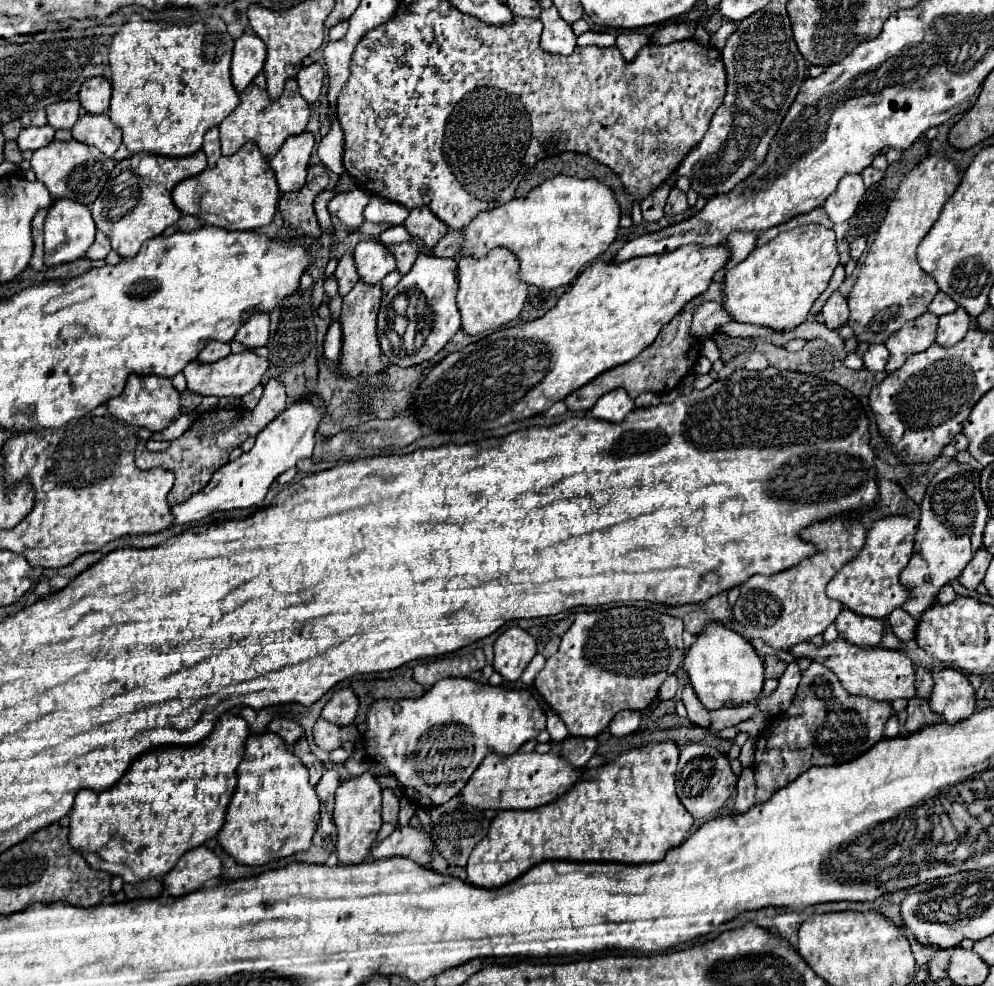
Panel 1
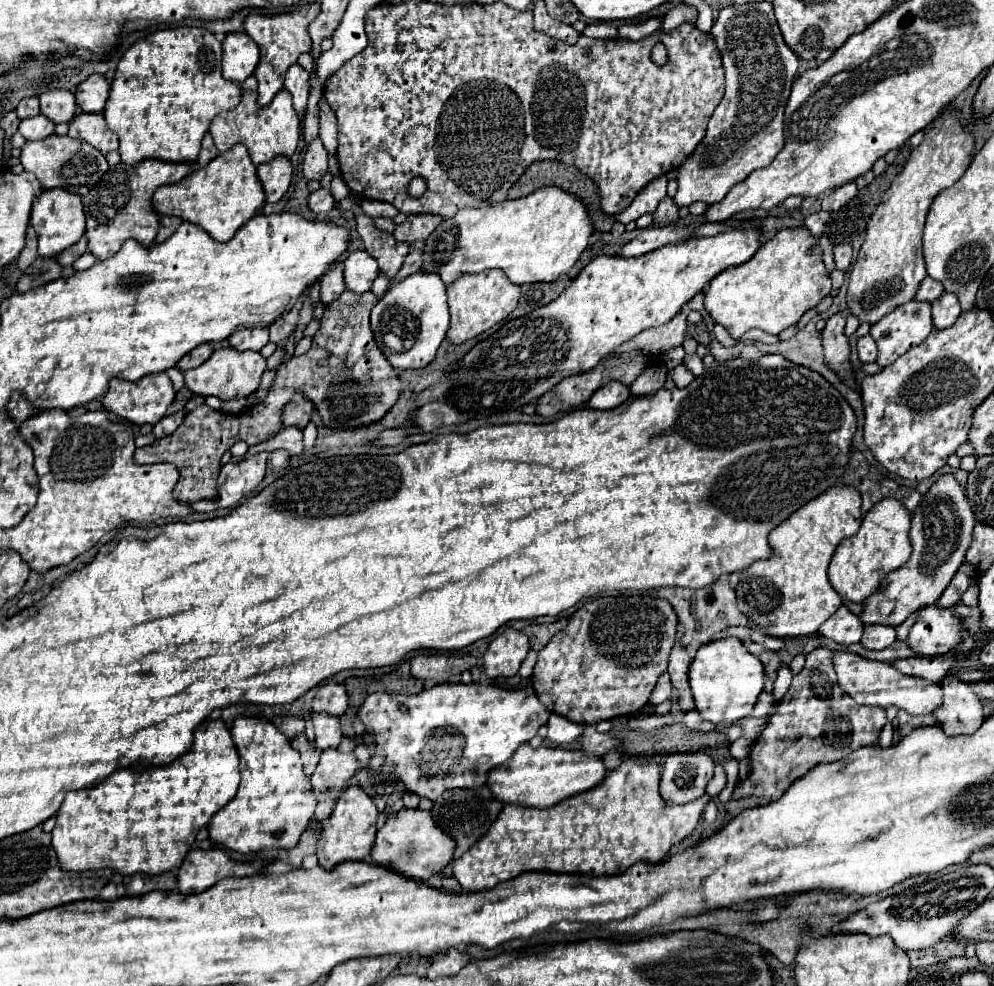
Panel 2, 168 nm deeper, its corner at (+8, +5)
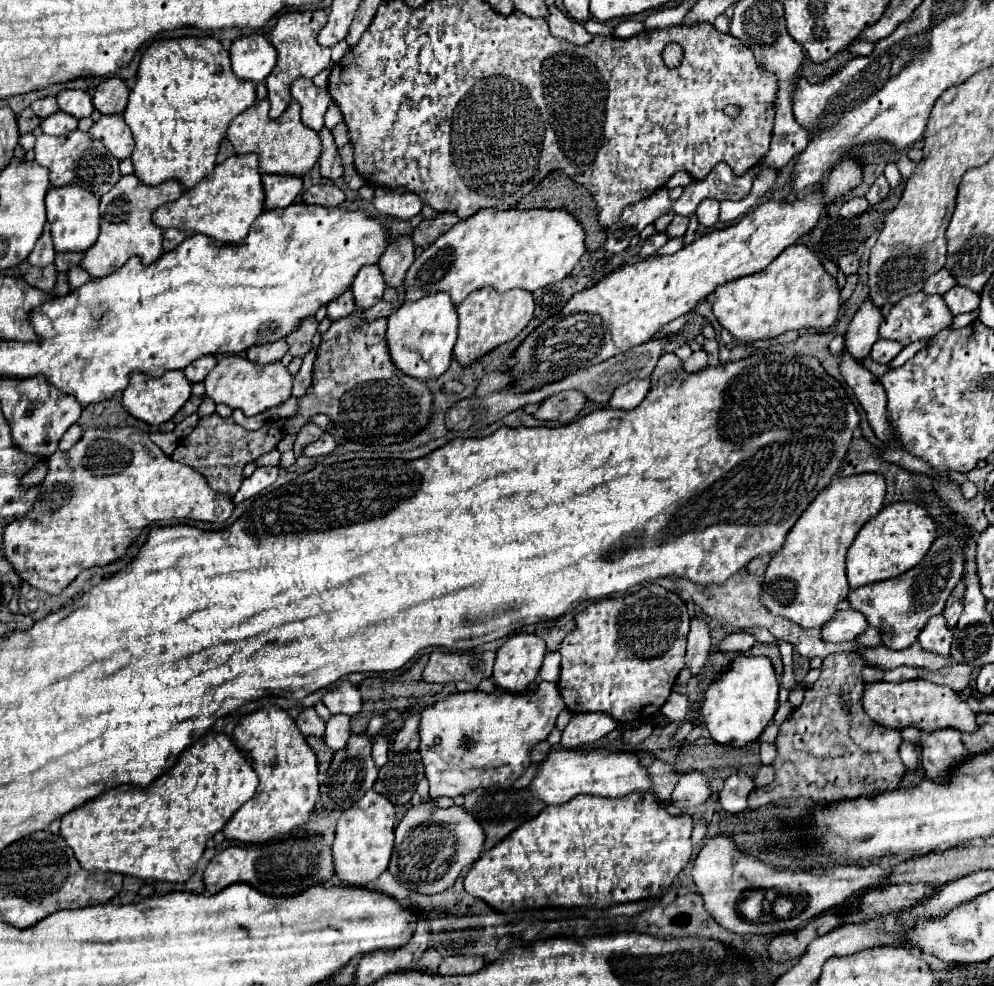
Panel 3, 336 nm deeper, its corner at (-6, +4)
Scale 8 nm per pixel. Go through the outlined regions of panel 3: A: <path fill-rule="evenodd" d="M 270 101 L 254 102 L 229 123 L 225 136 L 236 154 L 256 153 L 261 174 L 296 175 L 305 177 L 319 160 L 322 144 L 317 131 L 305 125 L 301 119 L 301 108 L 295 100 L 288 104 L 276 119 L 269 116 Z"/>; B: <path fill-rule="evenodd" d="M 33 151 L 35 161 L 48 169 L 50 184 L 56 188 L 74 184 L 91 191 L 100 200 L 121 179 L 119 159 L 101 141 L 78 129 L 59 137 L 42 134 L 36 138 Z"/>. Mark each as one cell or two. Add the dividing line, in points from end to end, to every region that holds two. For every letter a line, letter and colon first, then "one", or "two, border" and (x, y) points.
A: one
B: one

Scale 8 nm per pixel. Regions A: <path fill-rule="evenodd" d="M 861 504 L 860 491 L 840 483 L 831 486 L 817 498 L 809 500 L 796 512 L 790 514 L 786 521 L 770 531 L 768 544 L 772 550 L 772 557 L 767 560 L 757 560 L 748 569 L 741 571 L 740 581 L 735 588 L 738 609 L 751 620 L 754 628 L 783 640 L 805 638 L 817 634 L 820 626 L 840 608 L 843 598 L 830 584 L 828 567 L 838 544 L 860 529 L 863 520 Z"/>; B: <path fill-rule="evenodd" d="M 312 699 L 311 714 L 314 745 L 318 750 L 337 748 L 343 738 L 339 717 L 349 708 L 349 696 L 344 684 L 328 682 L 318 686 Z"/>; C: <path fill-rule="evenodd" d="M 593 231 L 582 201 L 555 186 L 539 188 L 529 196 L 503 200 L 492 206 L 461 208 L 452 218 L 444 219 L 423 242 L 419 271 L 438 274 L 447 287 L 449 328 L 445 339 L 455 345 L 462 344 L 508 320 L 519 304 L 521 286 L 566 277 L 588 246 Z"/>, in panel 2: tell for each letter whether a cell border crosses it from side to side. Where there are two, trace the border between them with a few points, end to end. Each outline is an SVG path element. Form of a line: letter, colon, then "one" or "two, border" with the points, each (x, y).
A: one
B: two, border (311, 713), (325, 712), (338, 717)
C: two, border (446, 286), (462, 274), (477, 273), (483, 269), (496, 268), (508, 280), (520, 287)

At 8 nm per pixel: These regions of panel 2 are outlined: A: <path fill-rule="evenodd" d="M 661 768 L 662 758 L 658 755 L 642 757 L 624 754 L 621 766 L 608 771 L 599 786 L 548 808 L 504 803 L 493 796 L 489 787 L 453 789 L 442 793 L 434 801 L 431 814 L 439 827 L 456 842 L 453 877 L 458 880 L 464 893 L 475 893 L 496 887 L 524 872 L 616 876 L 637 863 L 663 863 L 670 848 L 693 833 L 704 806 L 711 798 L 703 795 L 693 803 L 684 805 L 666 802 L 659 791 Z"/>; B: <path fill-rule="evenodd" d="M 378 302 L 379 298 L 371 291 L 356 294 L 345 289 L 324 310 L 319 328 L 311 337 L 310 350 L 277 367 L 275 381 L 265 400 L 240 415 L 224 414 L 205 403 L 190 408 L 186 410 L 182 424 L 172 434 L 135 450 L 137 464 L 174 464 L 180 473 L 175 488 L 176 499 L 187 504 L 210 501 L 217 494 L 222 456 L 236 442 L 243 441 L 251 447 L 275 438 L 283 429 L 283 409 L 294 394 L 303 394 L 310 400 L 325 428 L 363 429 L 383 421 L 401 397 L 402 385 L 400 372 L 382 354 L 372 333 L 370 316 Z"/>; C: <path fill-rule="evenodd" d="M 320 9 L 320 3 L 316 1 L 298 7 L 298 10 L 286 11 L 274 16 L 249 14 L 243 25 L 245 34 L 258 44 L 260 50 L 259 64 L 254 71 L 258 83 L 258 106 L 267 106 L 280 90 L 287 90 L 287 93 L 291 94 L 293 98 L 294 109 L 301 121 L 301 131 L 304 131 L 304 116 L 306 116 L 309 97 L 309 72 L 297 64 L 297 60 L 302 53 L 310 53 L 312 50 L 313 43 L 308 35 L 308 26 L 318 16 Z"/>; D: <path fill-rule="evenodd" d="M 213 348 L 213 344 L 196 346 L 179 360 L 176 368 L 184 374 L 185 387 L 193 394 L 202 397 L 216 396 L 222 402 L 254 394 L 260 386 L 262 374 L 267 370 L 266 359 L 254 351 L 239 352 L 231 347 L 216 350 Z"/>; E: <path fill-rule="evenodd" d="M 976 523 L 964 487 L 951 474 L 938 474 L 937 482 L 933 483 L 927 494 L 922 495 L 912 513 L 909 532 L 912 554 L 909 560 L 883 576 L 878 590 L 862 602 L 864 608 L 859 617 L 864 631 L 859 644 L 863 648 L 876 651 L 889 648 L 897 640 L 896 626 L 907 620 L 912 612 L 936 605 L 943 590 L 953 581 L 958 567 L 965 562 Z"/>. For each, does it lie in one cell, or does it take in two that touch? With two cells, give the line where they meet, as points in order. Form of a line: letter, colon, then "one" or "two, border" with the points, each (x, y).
A: two, border (505, 803), (501, 812), (487, 831), (467, 851), (454, 859)
B: one
C: two, border (296, 63), (285, 72), (282, 83), (283, 88)
D: two, border (213, 349), (200, 365), (183, 373)
E: two, border (864, 625), (882, 624), (894, 627)

